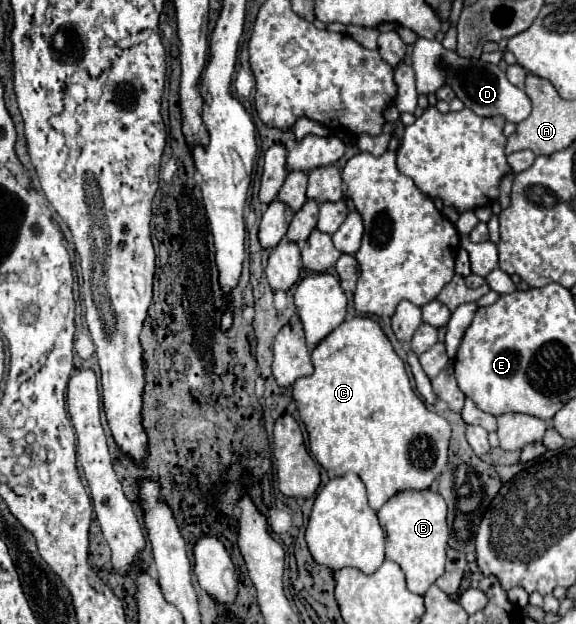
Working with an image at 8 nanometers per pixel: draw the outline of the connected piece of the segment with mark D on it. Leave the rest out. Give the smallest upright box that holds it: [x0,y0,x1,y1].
[413,38,531,124]

